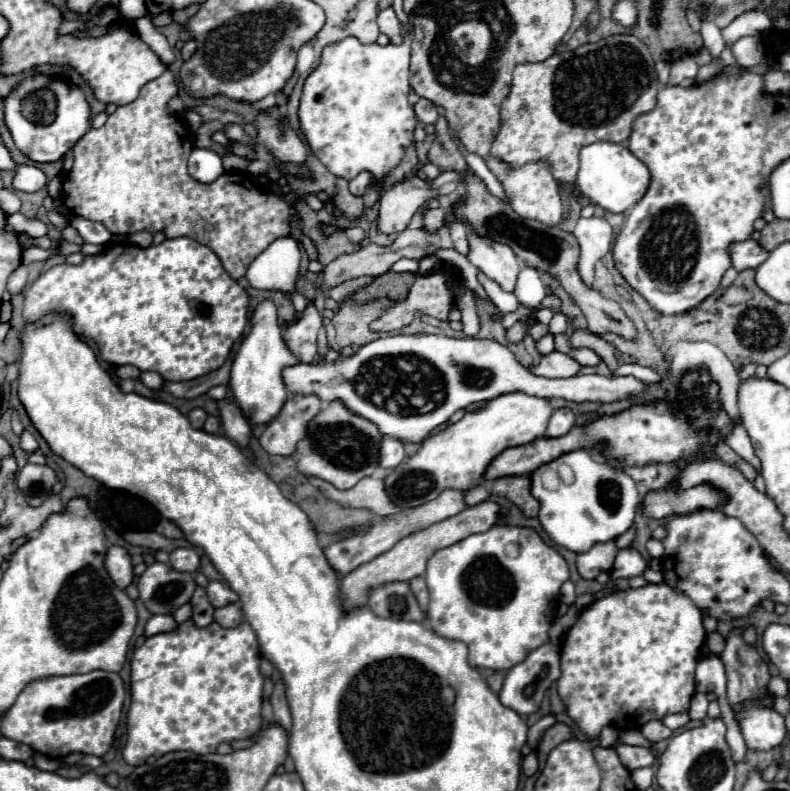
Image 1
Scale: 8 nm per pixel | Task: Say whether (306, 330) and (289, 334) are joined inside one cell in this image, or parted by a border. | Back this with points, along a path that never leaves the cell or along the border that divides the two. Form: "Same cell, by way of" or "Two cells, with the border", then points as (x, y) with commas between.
Same cell, by way of (297, 333)

